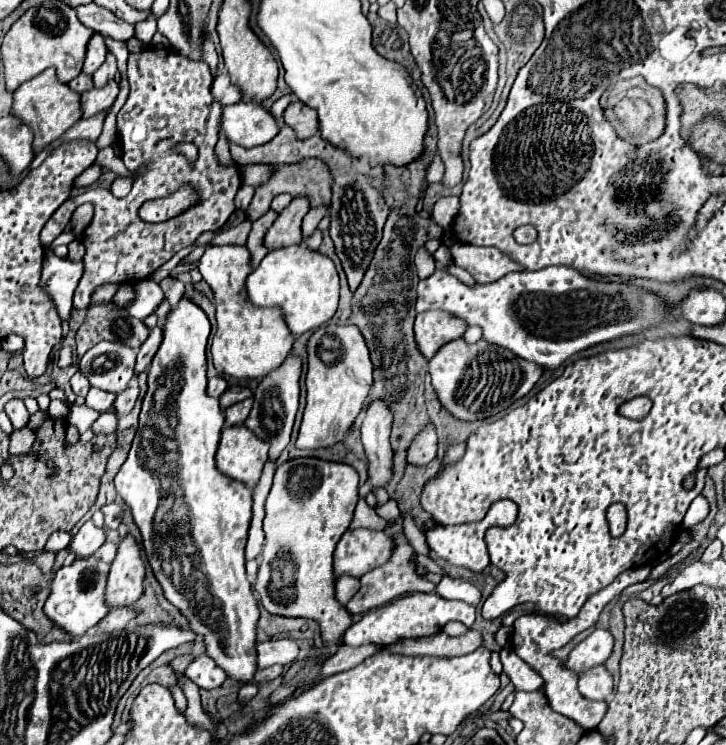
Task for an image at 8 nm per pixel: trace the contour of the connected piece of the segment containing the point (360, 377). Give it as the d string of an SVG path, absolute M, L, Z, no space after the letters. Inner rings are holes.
M353 324L318 328L309 340L309 370L305 380L307 406L303 412L303 422L295 446L315 450L315 448L331 448L337 442L341 442L349 434L357 414L361 412L371 384L373 384L373 362L369 358L369 348L359 328ZM324 334L335 336L343 344L343 356L333 366L327 366L318 356L317 350Z

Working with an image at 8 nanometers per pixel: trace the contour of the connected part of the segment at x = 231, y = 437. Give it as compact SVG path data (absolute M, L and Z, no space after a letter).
M231 426L221 434L217 450L217 466L229 478L239 482L259 480L267 460L269 442L261 442L247 426Z

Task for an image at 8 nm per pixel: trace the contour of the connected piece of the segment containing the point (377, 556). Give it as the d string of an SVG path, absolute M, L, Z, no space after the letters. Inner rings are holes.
M357 528L347 530L335 548L335 576L351 574L361 578L369 570L385 564L393 554L393 540L385 532Z

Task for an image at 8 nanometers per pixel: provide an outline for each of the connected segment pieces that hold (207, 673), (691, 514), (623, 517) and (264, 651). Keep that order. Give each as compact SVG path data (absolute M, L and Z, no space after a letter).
M207 654L197 656L197 658L189 664L189 668L185 670L185 676L187 676L191 682L195 682L199 688L203 688L203 690L219 688L219 686L227 680L225 672L223 672Z
M699 495L689 506L683 519L683 525L686 528L691 528L691 526L699 524L706 518L709 510L708 501L702 495Z
M611 504L607 510L607 520L613 536L621 536L627 526L627 512L623 504Z
M273 638L263 644L257 644L257 666L269 668L273 664L293 664L299 654L299 646L289 638Z

